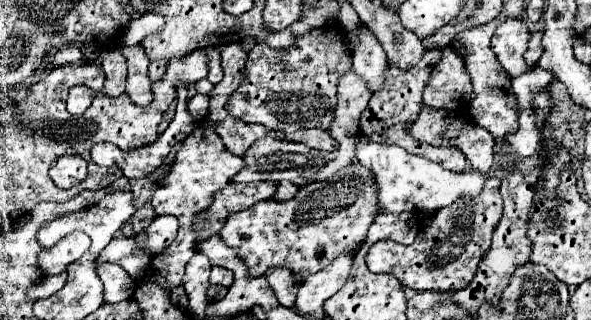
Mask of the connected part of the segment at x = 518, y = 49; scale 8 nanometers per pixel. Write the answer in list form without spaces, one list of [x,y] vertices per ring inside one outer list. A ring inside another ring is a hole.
[[[518,19],[504,21],[492,37],[492,51],[502,61],[502,67],[510,73],[510,77],[528,73],[528,69],[532,69],[530,63],[526,63],[524,59],[524,53],[528,49],[528,39],[530,31],[526,23]]]

